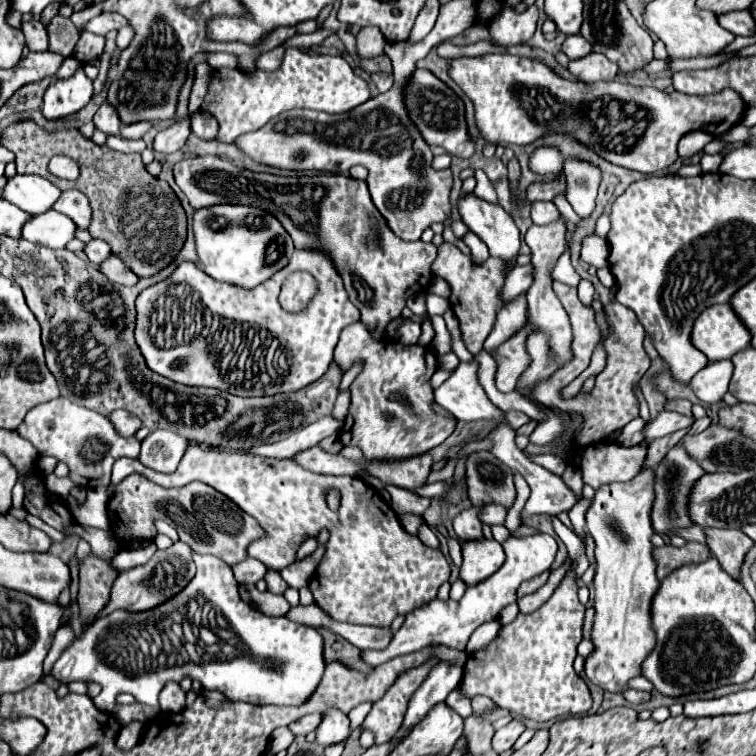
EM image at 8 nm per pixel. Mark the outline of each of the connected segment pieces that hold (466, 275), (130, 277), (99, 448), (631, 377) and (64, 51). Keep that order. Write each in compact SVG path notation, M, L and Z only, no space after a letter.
M445 242L439 246L439 254L433 262L433 274L445 278L451 284L449 304L453 314L457 314L463 344L471 354L477 354L495 324L497 312L503 308L503 302L499 300L499 290L505 282L503 262L499 258L487 258L487 262L483 264L473 264L471 256L461 254L453 244Z
M111 254L111 256L105 260L105 264L101 264L99 270L101 270L111 282L115 282L115 284L133 286L133 284L137 284L137 280L139 280L115 254Z
M63 396L31 408L17 432L29 440L39 450L39 454L65 462L71 470L69 478L81 488L109 486L111 466L117 458L139 458L137 438L123 438L107 416L77 406Z
M619 302L611 304L611 328L615 328L609 332L607 340L605 340L605 350L607 350L607 366L603 368L603 372L597 376L597 384L595 390L587 396L577 394L571 400L563 400L563 398L555 398L555 406L563 412L569 414L579 414L583 418L577 434L575 434L575 442L579 446L589 446L589 444L597 444L599 440L607 438L613 430L623 428L625 424L629 424L633 418L639 416L639 400L635 396L635 388L639 386L641 376L649 370L649 356L643 348L643 336L645 330L639 324L637 316L621 306Z
M57 14L45 28L49 39L49 51L65 57L71 56L81 34L79 28L61 14Z

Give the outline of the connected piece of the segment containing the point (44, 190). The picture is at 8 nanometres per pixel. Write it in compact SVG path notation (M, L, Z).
M15 174L7 178L1 198L29 214L41 214L55 204L59 194L61 190L55 188L47 178Z

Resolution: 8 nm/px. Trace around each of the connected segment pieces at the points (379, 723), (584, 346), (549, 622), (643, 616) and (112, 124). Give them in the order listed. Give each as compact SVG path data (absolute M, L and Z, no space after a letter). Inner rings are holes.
M431 656L425 664L409 668L409 672L397 676L395 684L389 686L385 696L381 696L381 700L373 704L373 710L367 714L363 722L363 728L375 734L377 744L385 744L399 730L413 692L419 688L419 684L425 680L425 676L435 664L437 656Z
M553 282L553 292L557 292L559 302L563 304L565 312L571 316L571 330L573 330L573 358L569 364L563 364L559 372L553 372L551 378L539 384L569 384L577 378L591 362L591 354L601 340L601 332L595 324L593 308L585 308L577 298L577 288L571 288L561 282Z
M569 566L561 584L541 608L531 614L519 614L497 632L489 646L469 654L459 684L461 694L469 700L477 694L487 696L525 722L547 722L557 716L587 712L591 708L591 694L573 670L585 614L585 606L577 598L577 588L577 574Z
M653 470L639 472L633 480L625 484L605 484L595 492L595 498L587 510L587 532L595 540L595 618L591 630L591 642L595 650L585 660L587 678L601 686L607 692L621 694L627 690L631 678L641 676L641 664L655 648L655 630L651 626L651 602L655 592L659 590L659 578L655 574L657 562L653 558L653 528L651 528L651 506L653 506Z
M103 102L99 106L99 110L95 112L95 118L93 118L95 126L99 130L103 130L105 134L119 134L119 128L121 128L121 120L117 116L117 110L109 104L109 102Z

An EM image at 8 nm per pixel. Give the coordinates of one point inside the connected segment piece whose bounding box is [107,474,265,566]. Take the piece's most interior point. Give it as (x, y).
(210, 523)

